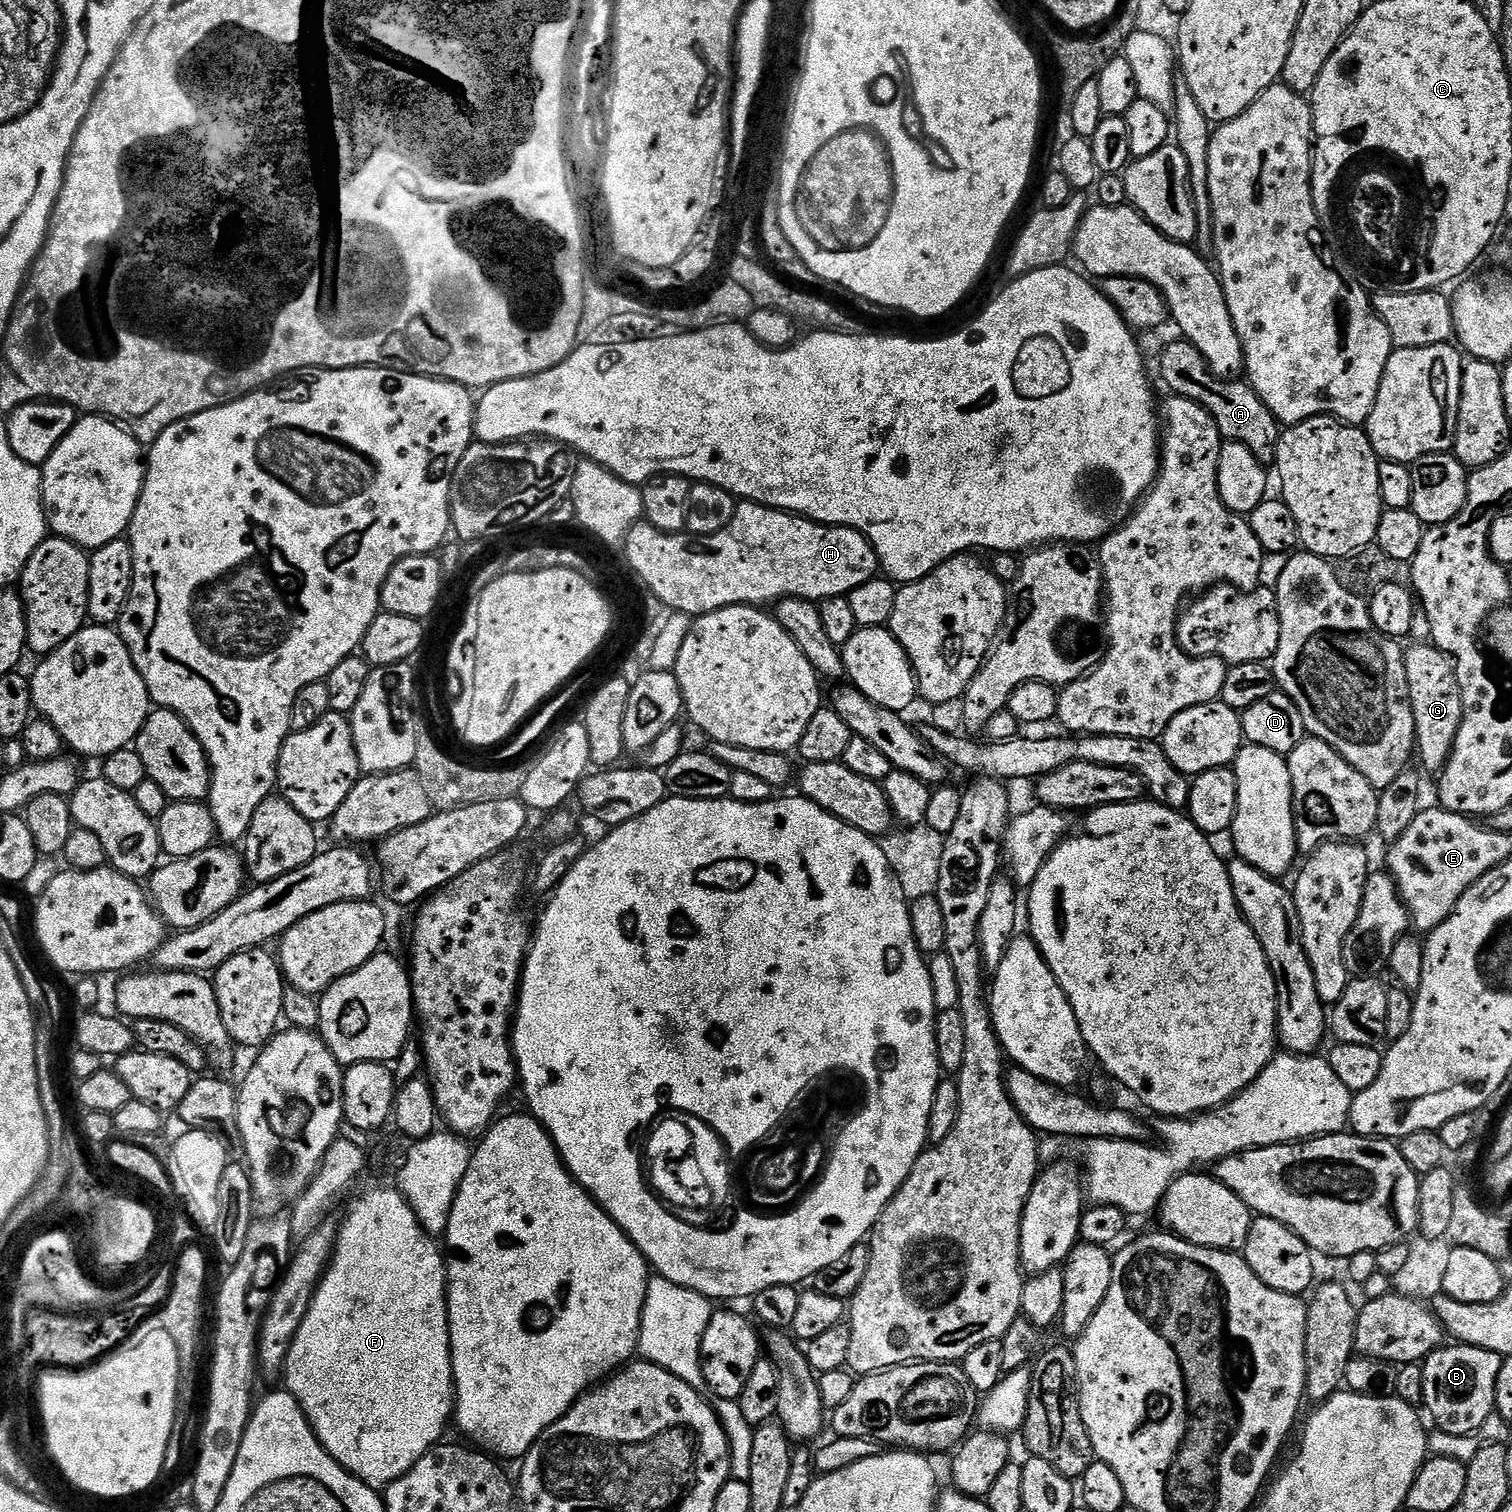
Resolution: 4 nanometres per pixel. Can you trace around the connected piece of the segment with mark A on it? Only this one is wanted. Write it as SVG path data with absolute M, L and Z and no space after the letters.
M1176 338L1173 344L1165 346L1160 356L1160 376L1169 393L1185 396L1187 400L1201 404L1214 418L1225 441L1233 440L1246 446L1246 450L1250 450L1250 454L1254 454L1254 458L1266 466L1275 461L1282 425L1251 384L1240 378L1225 378L1209 372L1203 354L1183 338Z

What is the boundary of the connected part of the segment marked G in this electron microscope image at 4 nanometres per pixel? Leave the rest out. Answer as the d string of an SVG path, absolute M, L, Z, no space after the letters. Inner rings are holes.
M1431 642L1404 648L1406 674L1410 686L1410 698L1414 710L1416 727L1416 747L1418 760L1424 763L1425 773L1443 772L1452 757L1452 743L1456 741L1458 730L1464 717L1464 703L1460 693L1460 683L1456 677L1456 664L1450 656Z

